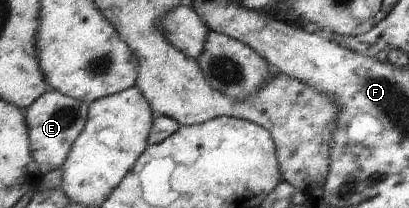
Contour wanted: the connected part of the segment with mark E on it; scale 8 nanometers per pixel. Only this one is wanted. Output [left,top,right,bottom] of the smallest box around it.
[24,89,89,174]

